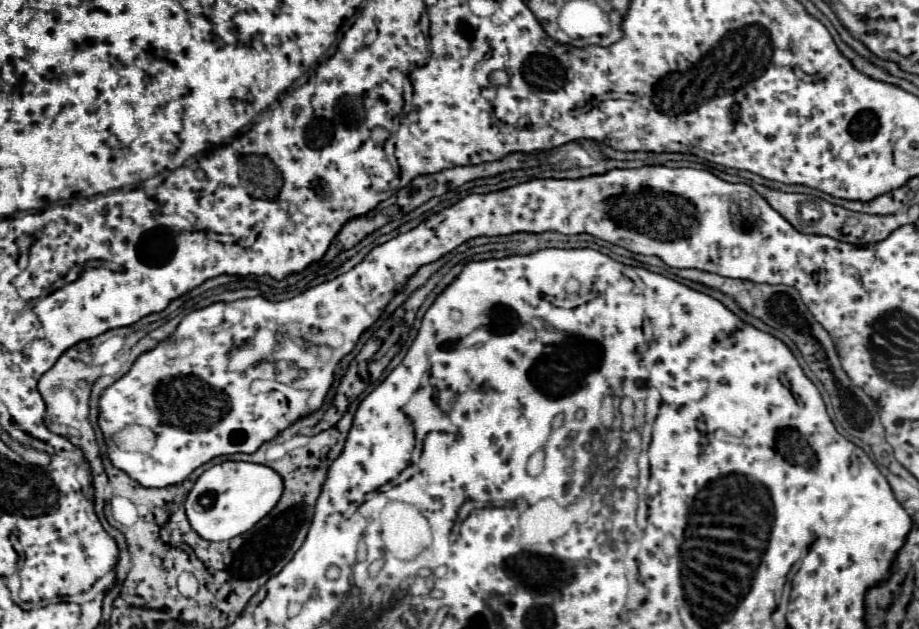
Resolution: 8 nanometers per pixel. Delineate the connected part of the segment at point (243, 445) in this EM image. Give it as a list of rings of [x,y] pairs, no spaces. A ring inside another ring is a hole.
[[[212,303],[188,313],[168,341],[162,341],[154,349],[142,353],[124,377],[100,393],[98,425],[108,447],[108,457],[116,469],[124,471],[142,487],[168,487],[182,483],[196,467],[218,455],[254,453],[262,443],[274,439],[296,419],[296,413],[292,413],[290,401],[284,393],[274,390],[254,395],[250,393],[252,381],[246,373],[228,373],[228,347],[222,343],[220,335],[212,331],[224,321],[224,309],[226,303]],[[130,423],[146,425],[156,433],[156,445],[150,453],[128,453],[112,443],[112,435]]]

